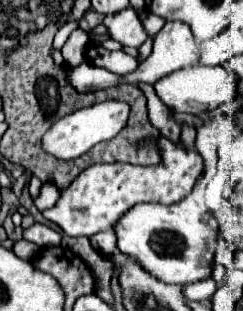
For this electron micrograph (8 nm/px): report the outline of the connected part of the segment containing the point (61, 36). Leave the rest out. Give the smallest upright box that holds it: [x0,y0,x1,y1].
[53,22,78,50]

